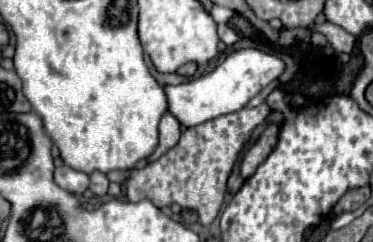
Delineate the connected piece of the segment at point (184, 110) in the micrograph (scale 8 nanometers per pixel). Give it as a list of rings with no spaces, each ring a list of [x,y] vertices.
[[[257,48],[233,52],[213,72],[203,74],[193,80],[187,80],[177,86],[165,86],[165,94],[169,100],[169,112],[185,128],[203,124],[211,118],[231,114],[231,112],[245,108],[253,96],[257,96],[267,84],[277,80],[283,72],[285,72],[285,62],[277,56],[271,56],[271,54],[261,52]]]

